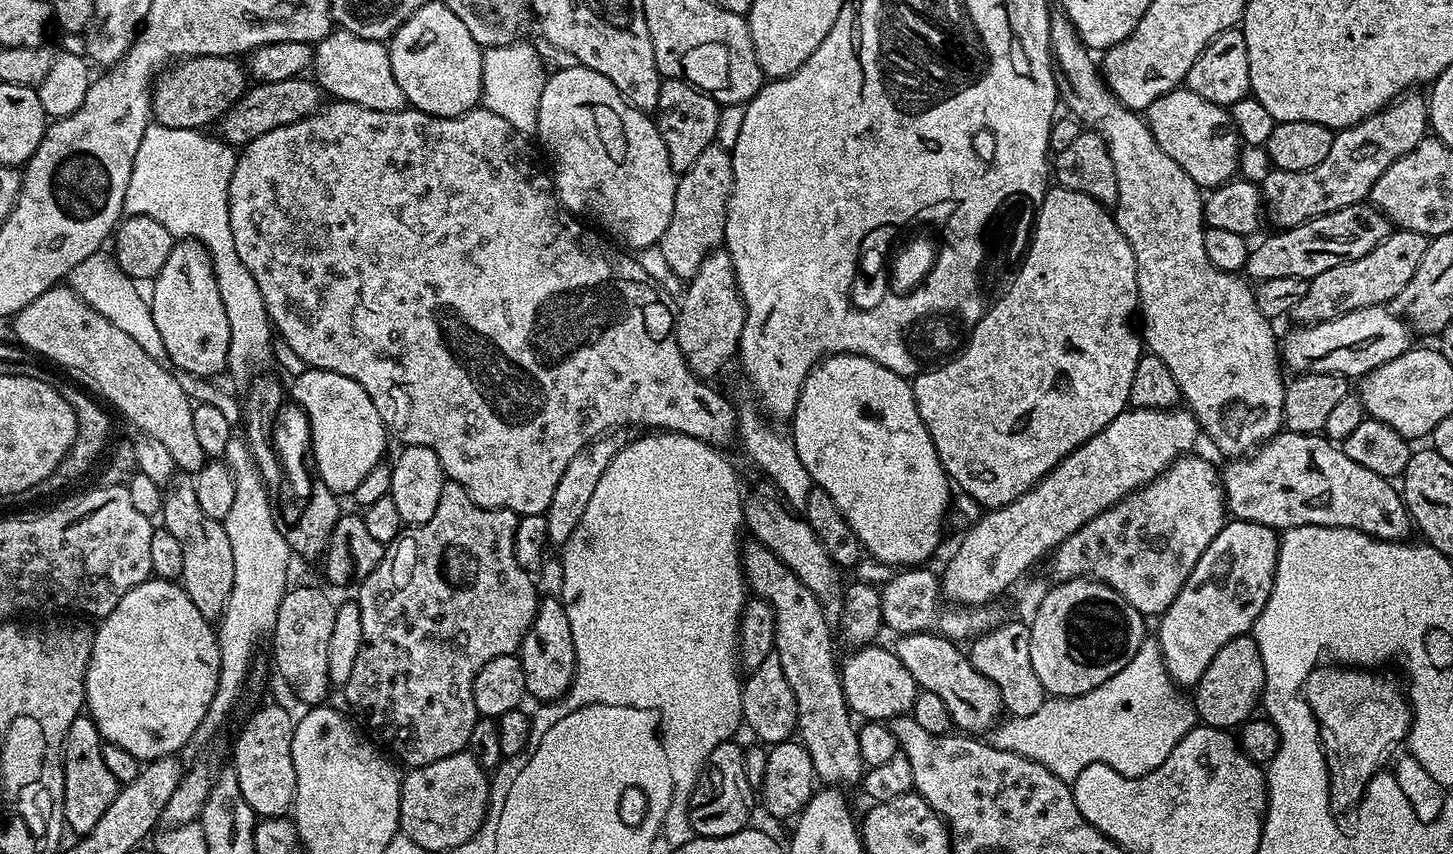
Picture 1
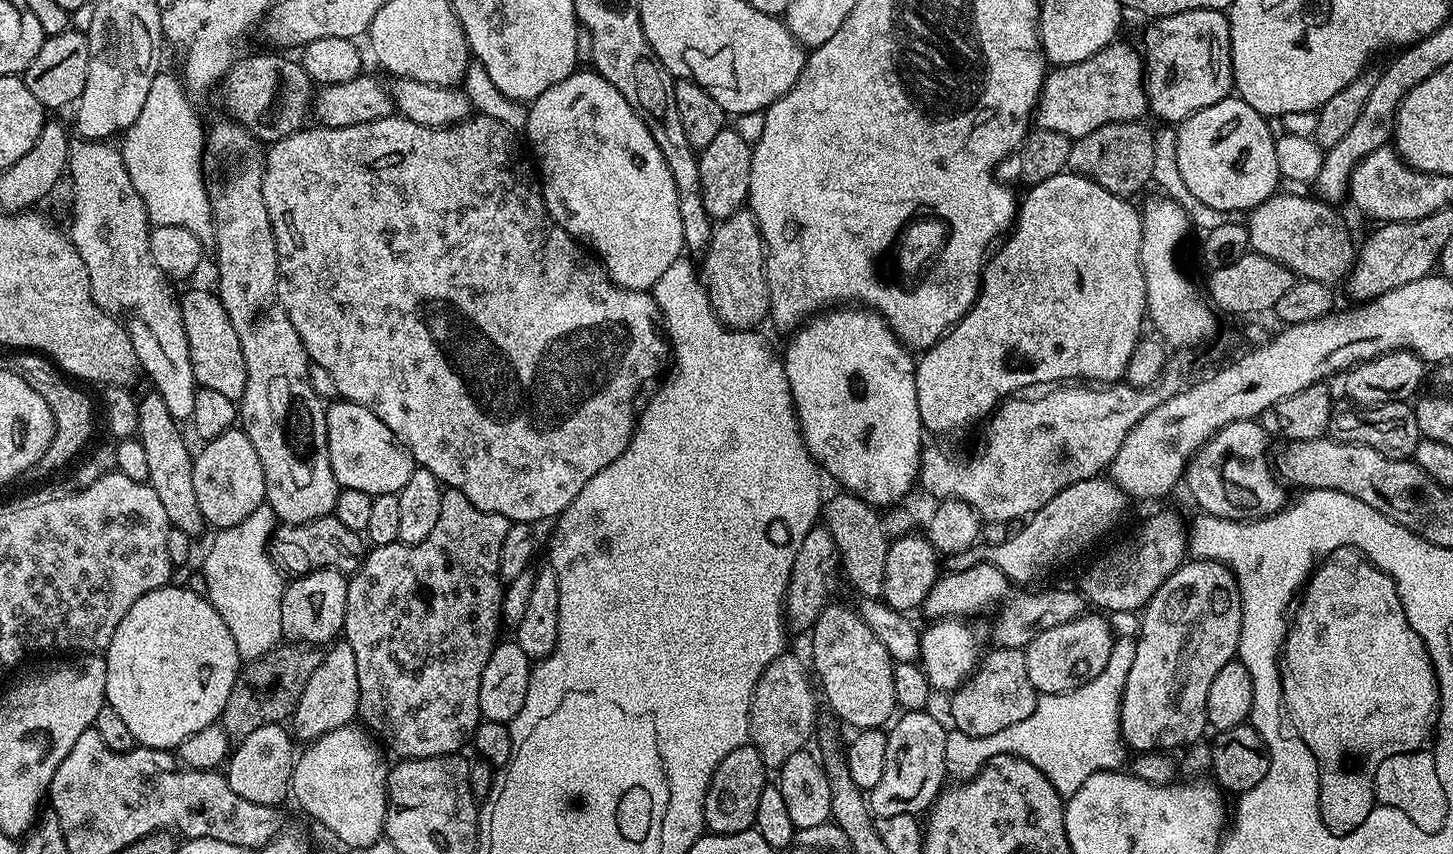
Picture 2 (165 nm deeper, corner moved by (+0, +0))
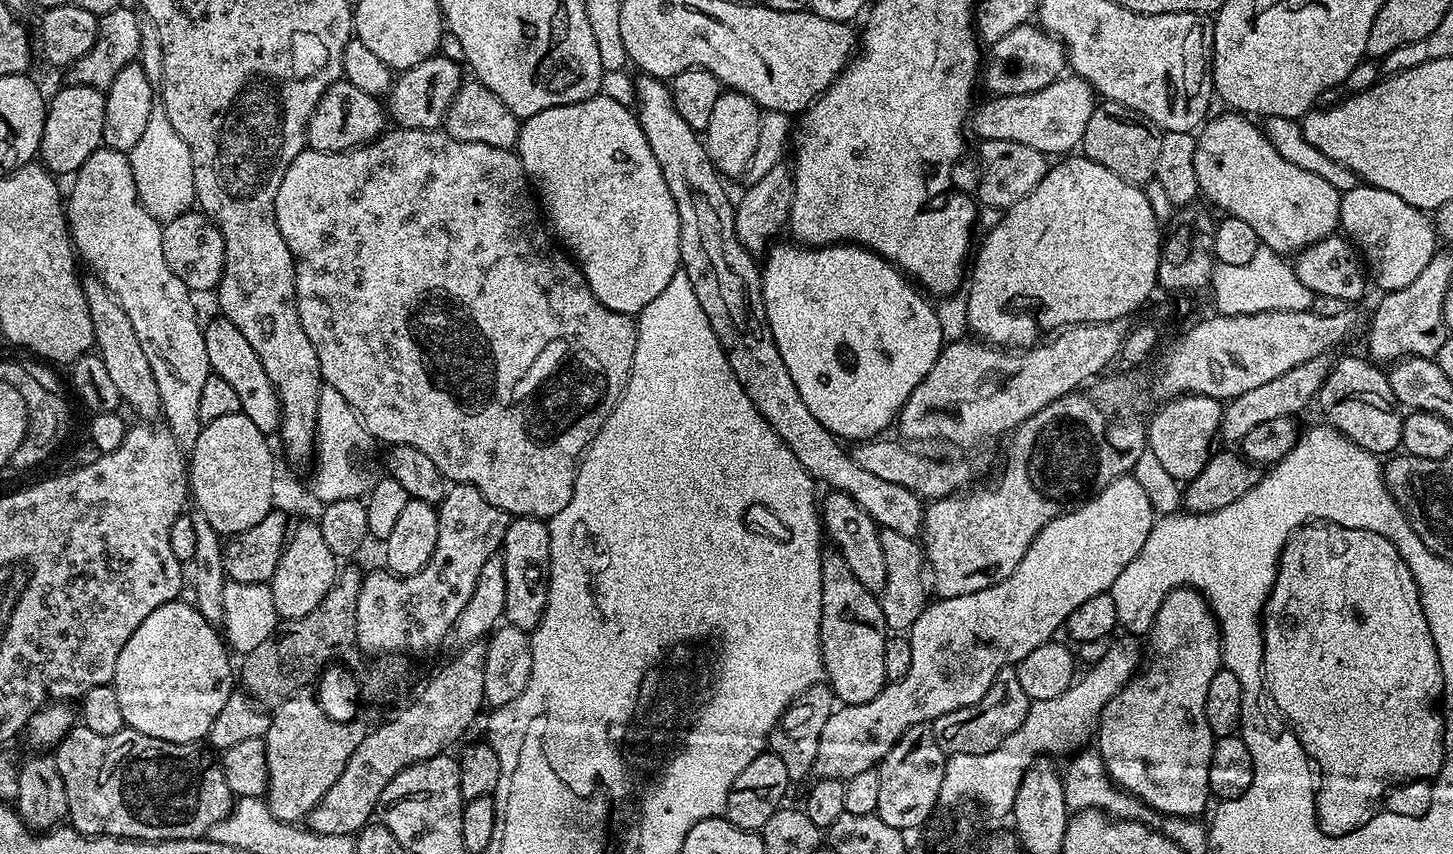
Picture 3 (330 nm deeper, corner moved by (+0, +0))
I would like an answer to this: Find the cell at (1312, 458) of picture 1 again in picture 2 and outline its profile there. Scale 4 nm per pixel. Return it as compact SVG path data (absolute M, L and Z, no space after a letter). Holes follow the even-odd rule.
M1239 420L1230 422L1230 426L1218 430L1218 434L1214 434L1192 455L1186 473L1186 485L1188 484L1188 492L1196 499L1201 513L1217 516L1219 520L1245 521L1259 520L1261 516L1272 516L1285 507L1284 491L1286 488L1274 475L1274 468L1270 463L1270 452L1268 456L1268 443L1270 443L1270 437L1259 422Z

